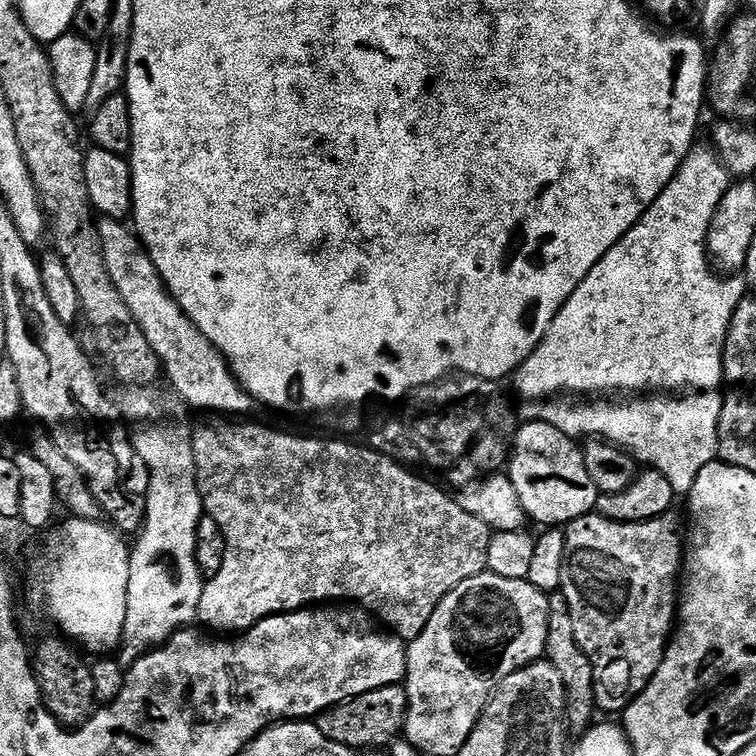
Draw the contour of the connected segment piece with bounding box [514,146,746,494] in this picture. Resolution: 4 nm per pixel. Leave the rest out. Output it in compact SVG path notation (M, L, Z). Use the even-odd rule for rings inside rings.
M708 146L700 147L693 147L692 151L688 153L688 157L680 163L676 177L665 186L662 194L658 194L656 201L644 211L639 222L600 259L594 266L594 270L590 270L590 274L586 274L586 278L582 278L582 282L574 290L574 294L570 294L568 301L558 310L554 322L550 322L542 342L538 342L538 346L530 354L530 358L522 361L514 373L516 396L520 399L520 412L524 415L525 421L541 420L546 422L550 426L562 430L565 438L607 440L608 443L631 452L641 465L666 474L670 486L674 486L674 490L678 494L687 494L694 486L694 478L698 478L702 466L713 463L717 459L720 450L718 422L720 421L720 411L724 405L724 397L720 393L724 382L724 343L728 337L728 327L732 321L732 315L736 313L736 308L746 298L746 281L743 275L728 274L723 276L717 274L710 263L706 247L710 222L719 210L722 198L728 192L730 177L715 151Z

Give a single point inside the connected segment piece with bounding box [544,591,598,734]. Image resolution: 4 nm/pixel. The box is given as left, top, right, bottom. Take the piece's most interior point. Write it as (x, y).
(562, 651)

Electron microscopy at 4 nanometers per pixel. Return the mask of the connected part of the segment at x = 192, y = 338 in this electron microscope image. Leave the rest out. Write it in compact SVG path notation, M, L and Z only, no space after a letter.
M101 219L98 227L100 229L100 246L104 255L106 270L110 274L110 282L114 282L118 294L122 294L122 302L126 302L126 310L130 310L130 314L134 314L134 322L138 322L138 326L142 326L142 334L146 334L146 342L150 342L154 354L158 354L163 375L166 380L168 376L173 390L190 407L205 408L208 414L223 414L228 418L247 417L244 415L251 408L254 408L251 394L236 381L232 367L228 365L224 355L201 334L198 328L190 322L190 318L186 318L186 314L180 309L176 299L168 295L168 287L162 282L154 262L148 256L148 251L140 243L139 236L127 223L118 220Z

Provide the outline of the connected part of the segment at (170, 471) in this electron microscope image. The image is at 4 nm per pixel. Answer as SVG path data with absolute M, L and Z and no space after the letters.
M152 424L134 436L139 463L144 465L148 473L148 494L144 501L140 537L136 544L134 540L128 557L130 586L126 598L126 626L124 639L118 649L119 659L128 666L141 656L148 655L153 648L165 644L174 633L195 625L200 614L206 580L201 576L196 561L196 531L205 510L196 481L192 434L193 429L184 424Z

